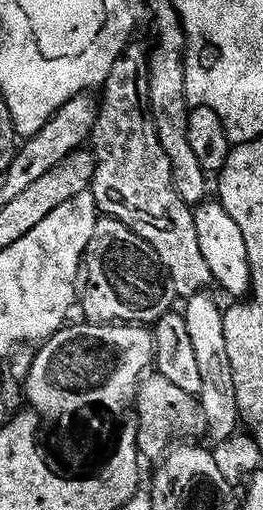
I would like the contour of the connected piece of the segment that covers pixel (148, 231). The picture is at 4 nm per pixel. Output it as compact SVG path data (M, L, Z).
M134 74L106 75L98 102L98 119L92 135L94 181L92 193L105 217L122 222L136 232L160 256L169 285L182 300L211 289L214 277L208 272L200 240L194 231L194 210L174 187L168 156L160 148L154 121L150 118L140 78Z

